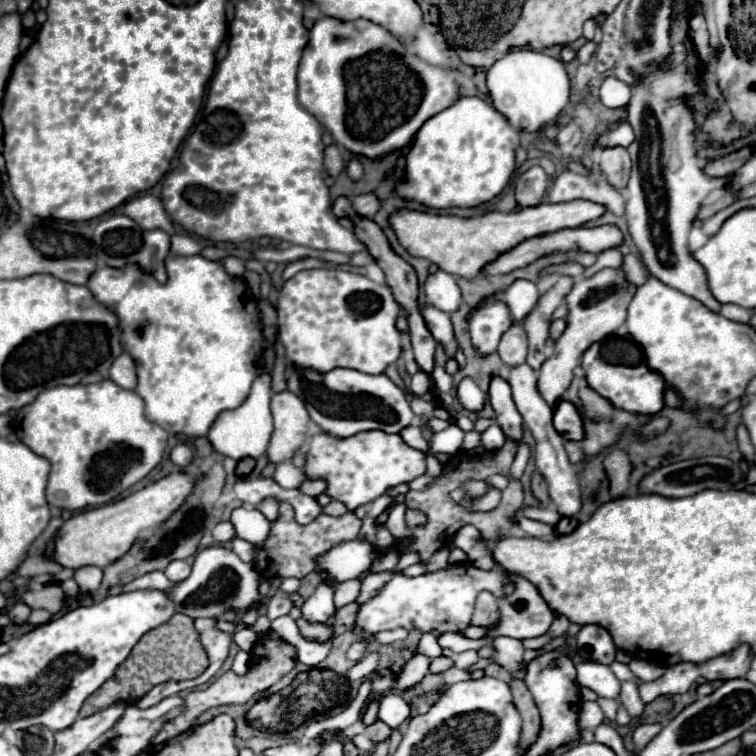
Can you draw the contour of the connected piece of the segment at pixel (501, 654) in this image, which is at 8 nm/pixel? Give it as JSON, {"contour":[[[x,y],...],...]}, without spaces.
{"contour":[[[501,637],[493,641],[495,647],[495,655],[493,661],[501,663],[507,671],[513,671],[513,675],[517,675],[519,679],[523,679],[525,675],[525,661],[523,661],[523,645],[517,639],[509,639],[509,637]]]}

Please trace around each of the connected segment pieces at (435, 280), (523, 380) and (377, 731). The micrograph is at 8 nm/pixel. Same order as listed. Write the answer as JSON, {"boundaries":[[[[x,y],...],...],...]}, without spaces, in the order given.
{"boundaries":[[[[441,269],[427,277],[425,295],[431,305],[435,305],[437,309],[441,309],[445,313],[455,311],[461,305],[461,291],[455,283],[455,277]]],[[[519,365],[513,369],[507,369],[505,379],[509,381],[511,389],[513,389],[513,401],[523,417],[525,427],[533,433],[535,437],[535,463],[537,463],[537,471],[545,477],[547,487],[549,487],[549,495],[555,501],[559,513],[563,517],[575,517],[581,509],[581,491],[579,491],[579,473],[577,467],[571,465],[567,451],[565,451],[565,443],[563,437],[557,433],[557,429],[553,427],[553,411],[549,411],[549,405],[541,399],[541,395],[537,395],[537,373],[527,365]]],[[[377,721],[375,725],[367,727],[367,735],[371,737],[371,741],[373,741],[373,737],[375,737],[375,741],[383,741],[389,733],[391,733],[391,731],[389,731],[389,727],[387,727],[383,721]]]]}

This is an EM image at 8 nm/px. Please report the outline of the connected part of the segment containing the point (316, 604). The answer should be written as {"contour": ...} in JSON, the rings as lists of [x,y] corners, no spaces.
{"contour":[[[319,583],[317,591],[303,603],[301,611],[309,621],[329,621],[337,611],[333,607],[333,587],[329,583]]]}

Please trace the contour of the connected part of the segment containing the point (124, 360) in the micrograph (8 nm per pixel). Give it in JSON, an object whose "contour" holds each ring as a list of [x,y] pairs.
{"contour":[[[121,353],[113,361],[113,365],[109,369],[109,377],[111,377],[111,381],[115,381],[123,389],[135,389],[137,375],[135,375],[135,363],[133,363],[133,359],[127,353]]]}

